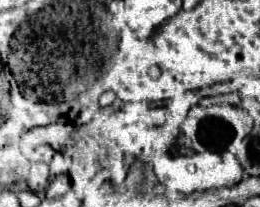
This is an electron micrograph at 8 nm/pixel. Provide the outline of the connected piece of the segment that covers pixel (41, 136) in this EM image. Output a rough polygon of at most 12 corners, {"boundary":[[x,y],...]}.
{"boundary":[[47,124],[29,130],[29,142],[59,150],[71,124]]}

